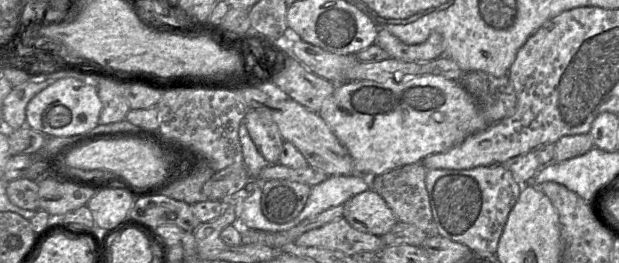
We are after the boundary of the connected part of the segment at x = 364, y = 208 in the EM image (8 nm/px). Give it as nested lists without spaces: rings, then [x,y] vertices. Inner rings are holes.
[[[372,188],[344,204],[343,218],[356,230],[382,236],[398,222],[384,199]]]

